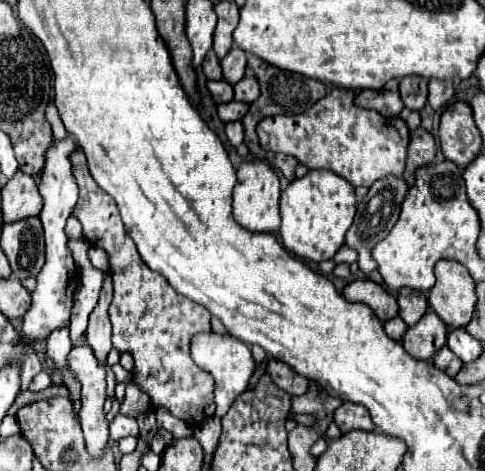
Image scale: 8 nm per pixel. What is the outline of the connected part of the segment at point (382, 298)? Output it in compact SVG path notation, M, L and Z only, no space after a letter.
M356 279L350 285L346 285L344 297L348 301L368 305L376 313L376 317L382 321L394 319L398 315L396 299L390 293L386 293L378 283L370 281L370 279Z

